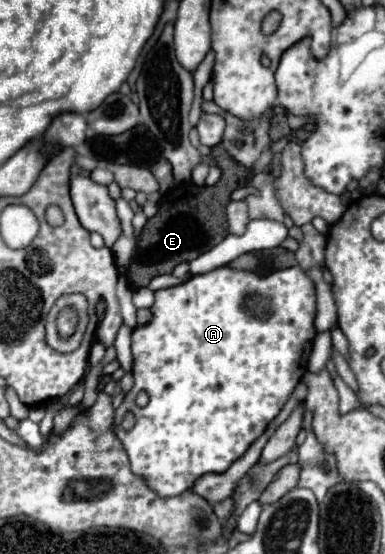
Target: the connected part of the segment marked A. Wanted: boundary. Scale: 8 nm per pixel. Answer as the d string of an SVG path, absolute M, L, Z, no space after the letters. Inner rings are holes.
M221 266L215 268L207 274L199 274L199 276L191 276L187 282L173 286L173 288L165 288L165 290L157 290L155 292L155 304L151 308L153 318L149 324L139 326L133 330L133 378L135 384L133 388L127 392L123 404L115 410L115 434L121 440L123 448L127 450L127 456L131 460L131 470L135 474L139 474L141 478L145 478L145 482L151 486L151 490L155 490L159 496L177 496L183 490L189 490L197 478L201 478L203 474L211 474L211 472L225 472L237 458L241 458L245 454L245 450L265 432L267 424L281 412L281 408L285 406L285 402L289 400L289 396L293 394L295 386L299 384L299 380L305 374L307 368L307 360L311 354L311 342L315 338L315 284L313 280L299 268L287 268L287 270L277 270L269 276L257 276L253 272L245 272L245 270L233 270L229 266ZM147 390L149 394L149 404L145 408L139 408L135 404L135 396L137 392ZM125 412L133 412L135 414L135 426L131 430L123 430L121 428L121 420Z

